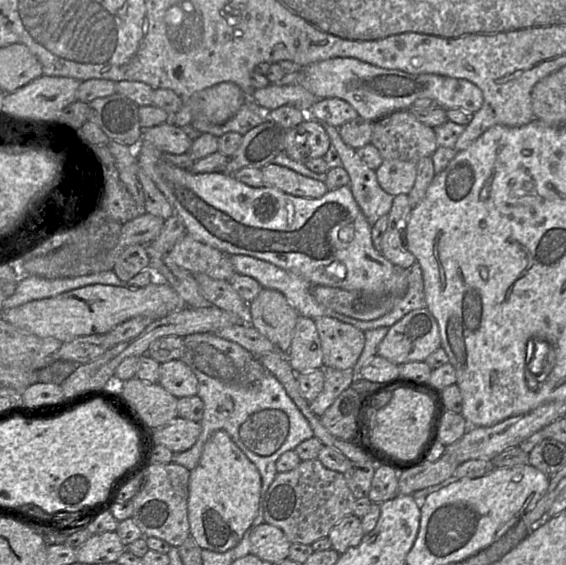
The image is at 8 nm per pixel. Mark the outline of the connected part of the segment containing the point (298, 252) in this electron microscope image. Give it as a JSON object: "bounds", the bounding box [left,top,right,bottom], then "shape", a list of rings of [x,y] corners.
{"bounds":[136,141,395,291],"shape":[[[142,141],[136,147],[136,157],[139,167],[153,180],[158,189],[164,194],[168,202],[182,219],[186,234],[194,240],[210,245],[228,255],[247,255],[276,265],[282,269],[291,271],[310,282],[312,285],[324,285],[337,287],[350,291],[374,291],[386,281],[394,272],[395,266],[388,261],[381,252],[378,252],[372,243],[372,226],[368,223],[360,207],[355,201],[350,186],[343,186],[336,190],[329,190],[318,199],[302,198],[287,194],[277,188],[263,186],[251,187],[234,178],[233,175],[224,173],[192,173],[187,169],[182,169],[164,160],[164,154],[156,149],[150,142]]]}

